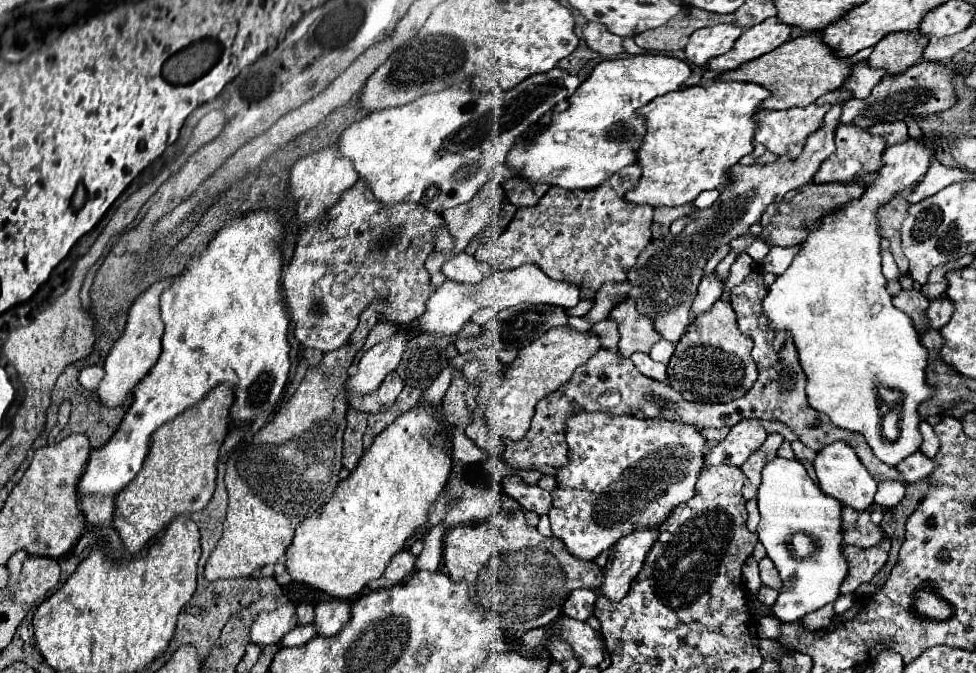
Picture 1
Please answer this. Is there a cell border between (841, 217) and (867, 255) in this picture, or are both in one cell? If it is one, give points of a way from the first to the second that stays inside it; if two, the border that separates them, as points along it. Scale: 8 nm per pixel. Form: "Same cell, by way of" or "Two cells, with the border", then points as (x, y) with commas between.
Same cell, by way of (858, 236)

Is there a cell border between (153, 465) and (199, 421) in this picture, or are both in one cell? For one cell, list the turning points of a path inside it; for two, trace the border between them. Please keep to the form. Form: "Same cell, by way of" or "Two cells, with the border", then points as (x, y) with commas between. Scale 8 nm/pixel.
Same cell, by way of (157, 450)

